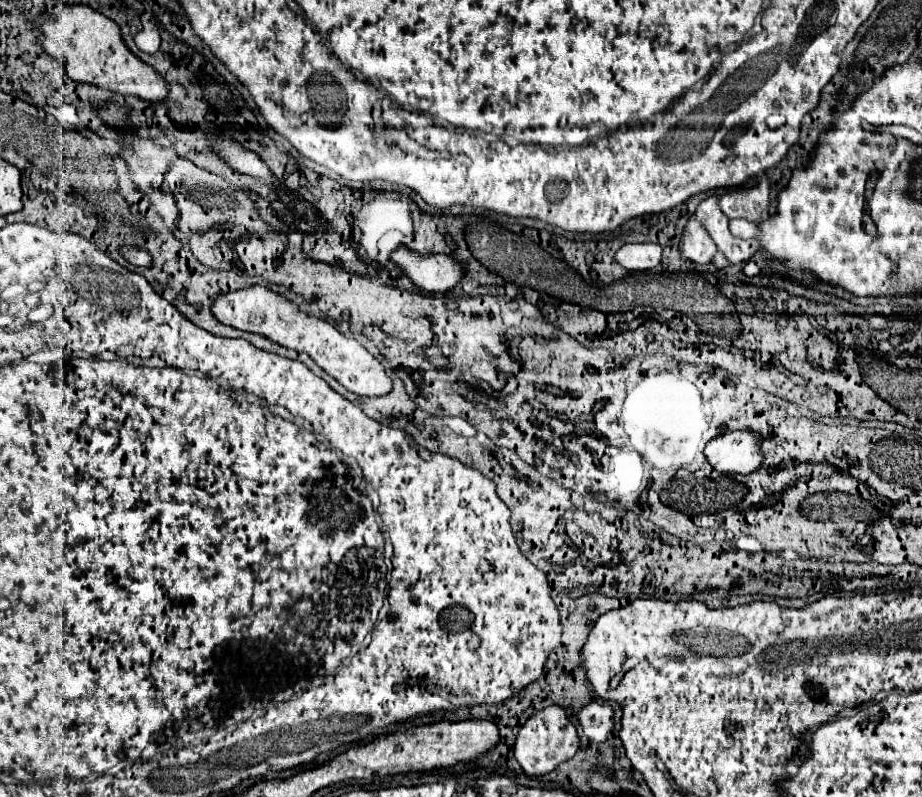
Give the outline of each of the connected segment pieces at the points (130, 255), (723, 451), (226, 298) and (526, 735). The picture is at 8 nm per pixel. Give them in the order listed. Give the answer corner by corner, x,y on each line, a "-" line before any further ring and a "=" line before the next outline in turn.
121,245
119,251
121,251
123,259
127,259
135,267
145,267
145,269
153,267
153,257
143,249
137,249
137,247
131,247
131,245
=
753,429
725,431
705,447
705,457
713,469
723,475
749,475
761,469
763,437
=
251,285
245,289
221,293
211,303
211,313
223,325
229,325
247,333
263,335
271,339
273,343
279,343
281,347
287,347
287,349
305,351
315,363
321,365
321,369
325,369
345,389
349,389
351,393
359,397
383,397
393,391
393,381
387,375
385,367
363,347
363,343
359,343
357,339
345,337
329,321
301,311
293,301
273,291
271,287
=
559,705
545,707
531,715
531,719
525,721
525,725
519,729
515,739
515,759
523,767
527,775
545,775
553,771
559,763
571,759
575,751
579,749
579,739
575,725
565,715
565,709

